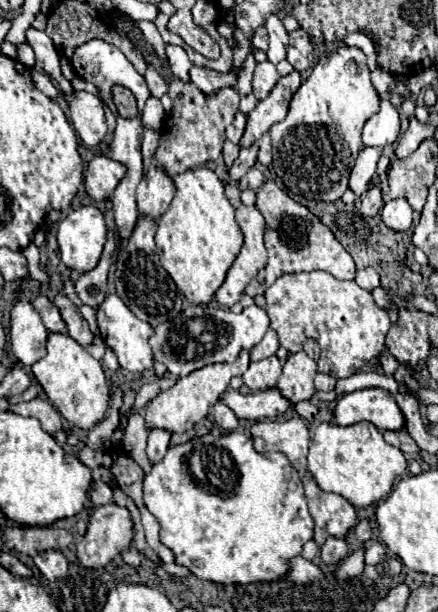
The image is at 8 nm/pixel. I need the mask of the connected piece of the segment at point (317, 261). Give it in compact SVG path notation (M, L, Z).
M266 181L262 189L256 193L256 209L262 213L266 221L264 243L268 251L268 265L252 279L246 287L246 295L264 295L264 291L286 273L300 271L326 271L336 279L354 279L356 265L350 253L340 245L340 241L332 235L330 227L324 225L308 207L296 203L288 193L284 193L274 181Z

